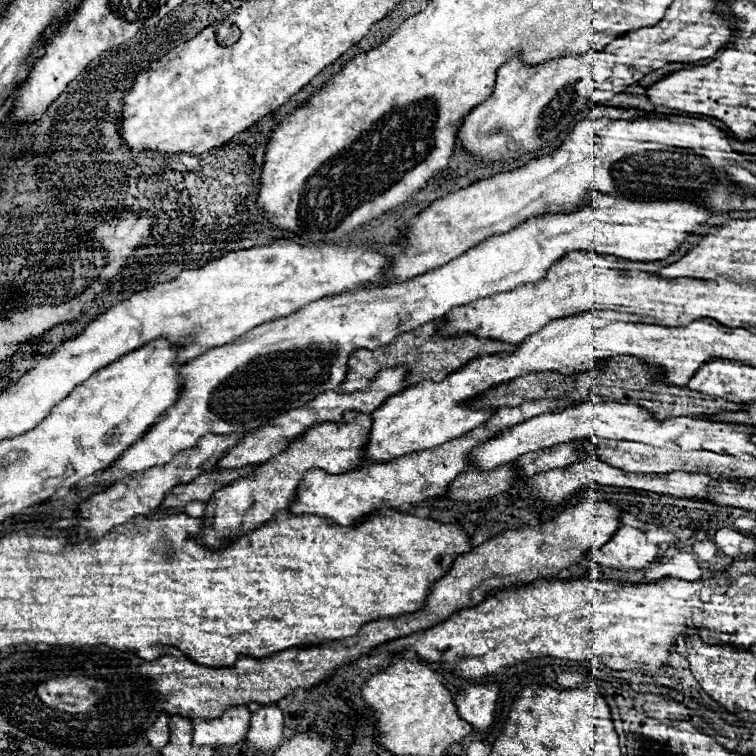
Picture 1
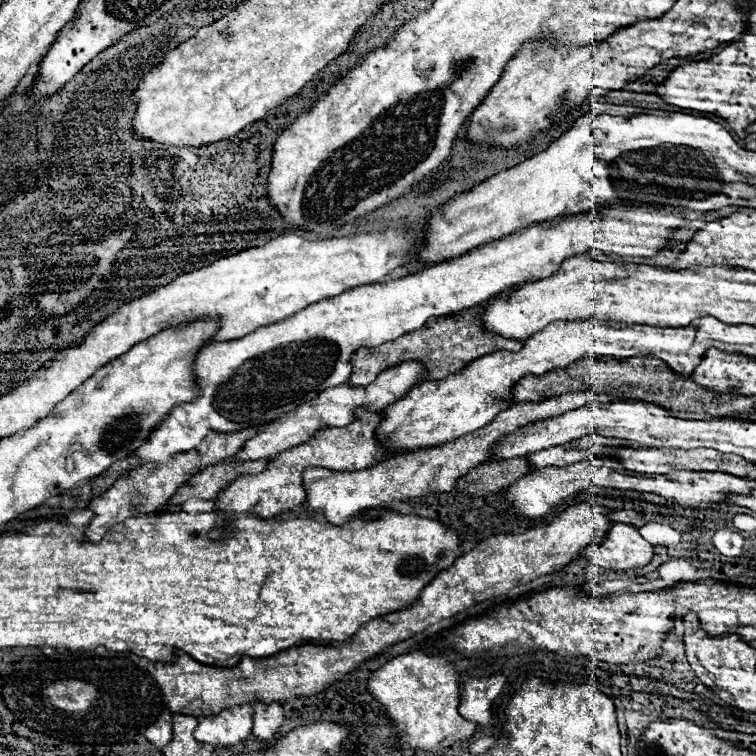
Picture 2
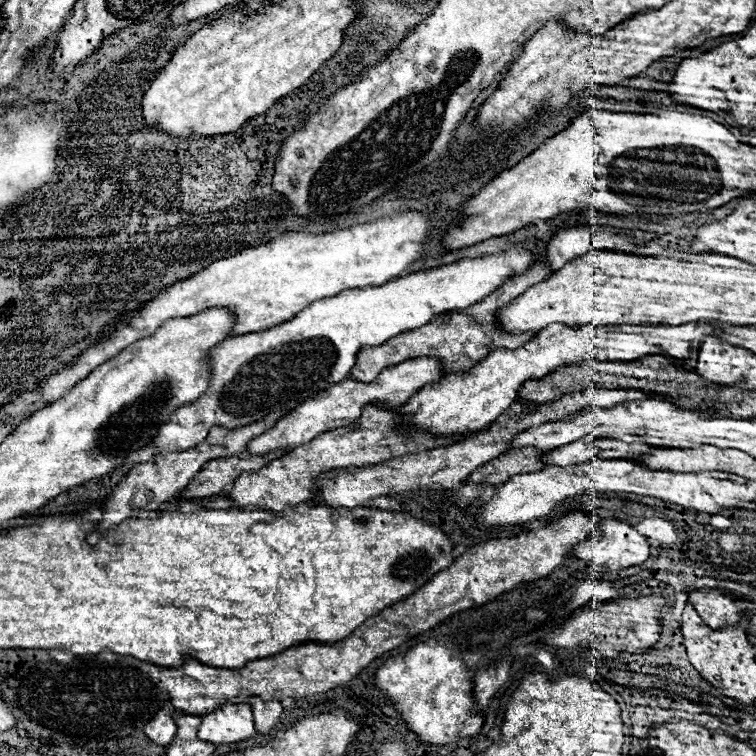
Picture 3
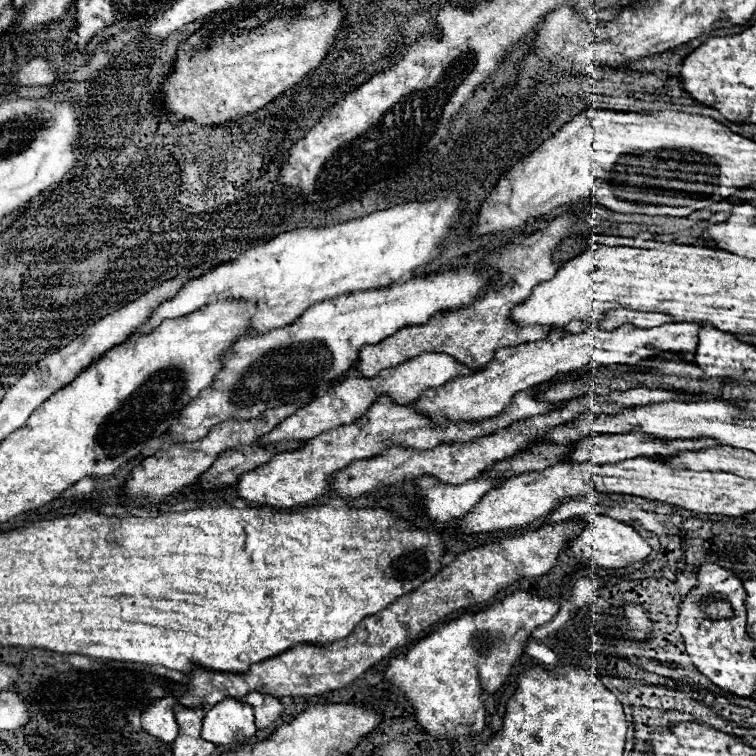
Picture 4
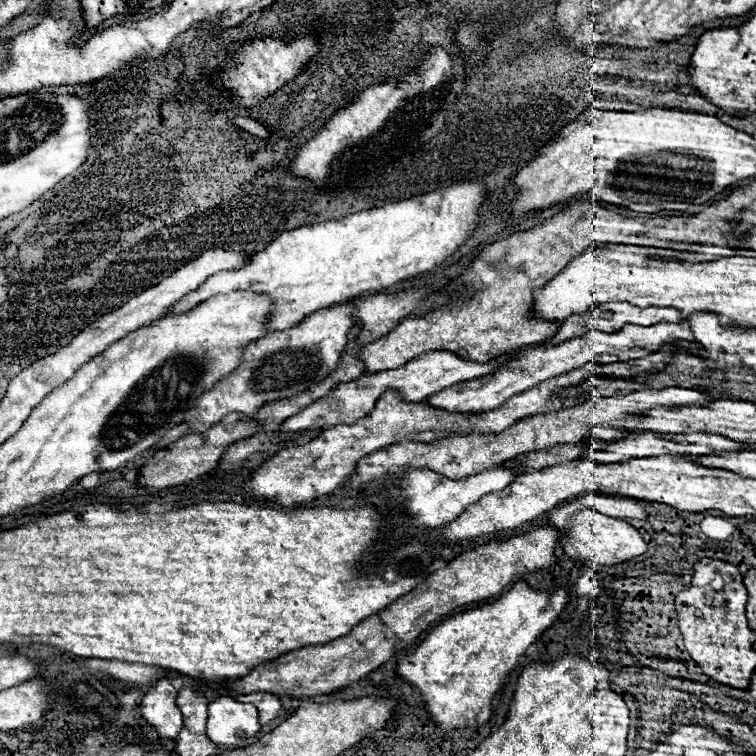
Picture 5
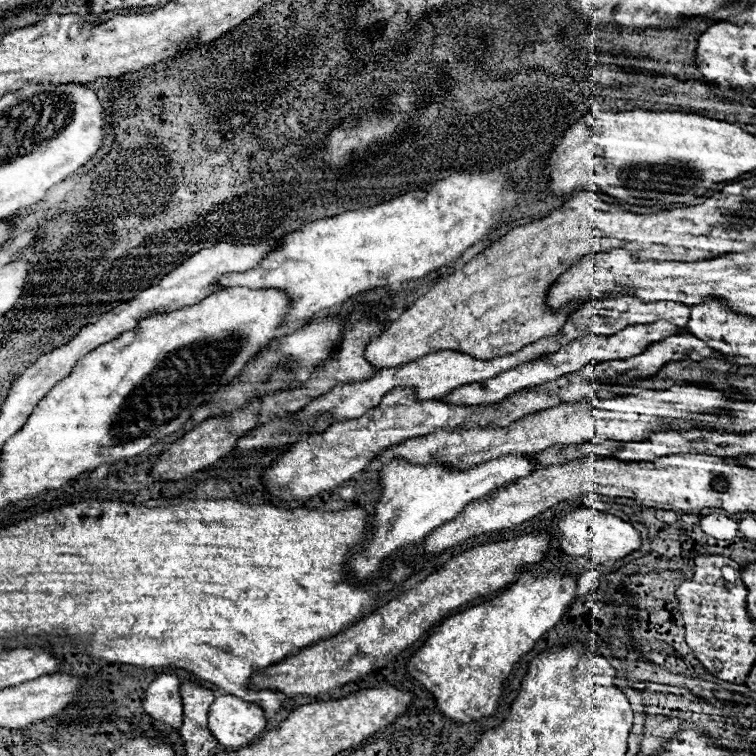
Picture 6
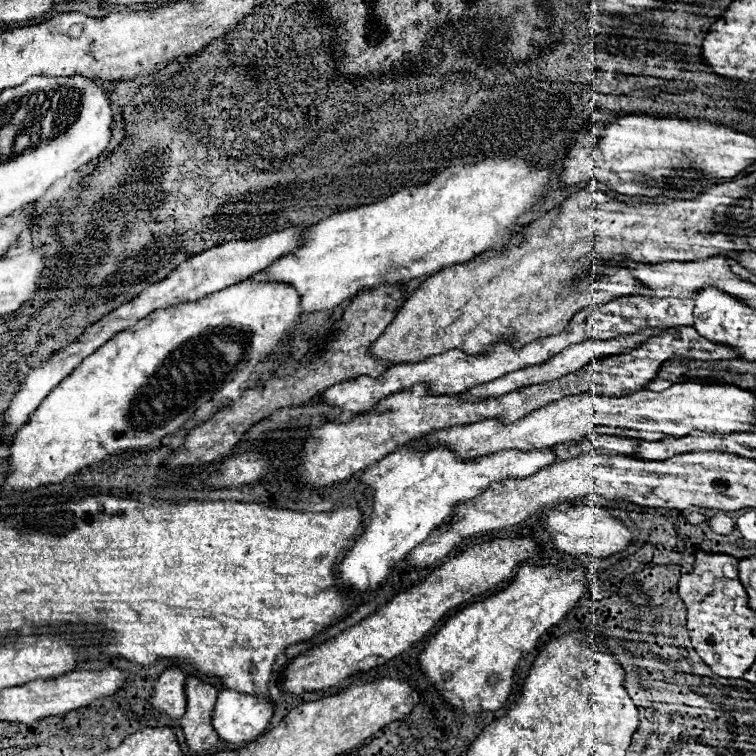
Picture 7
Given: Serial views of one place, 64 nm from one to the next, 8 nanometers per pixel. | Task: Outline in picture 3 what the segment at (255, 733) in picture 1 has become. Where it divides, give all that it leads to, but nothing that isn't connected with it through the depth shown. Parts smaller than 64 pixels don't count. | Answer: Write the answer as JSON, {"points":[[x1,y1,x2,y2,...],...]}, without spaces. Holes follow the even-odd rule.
{"points":[[258,697,249,698,248,704,252,706,254,710,254,724,256,724,256,730,260,734,270,734,270,730,280,722,280,716,282,716,282,706,280,702,264,702,264,700,258,700]]}

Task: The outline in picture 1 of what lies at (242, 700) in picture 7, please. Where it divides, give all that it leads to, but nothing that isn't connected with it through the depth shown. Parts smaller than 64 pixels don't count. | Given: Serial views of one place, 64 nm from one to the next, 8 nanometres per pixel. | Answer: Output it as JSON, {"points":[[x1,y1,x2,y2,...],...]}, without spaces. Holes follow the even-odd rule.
{"points":[[246,706,228,708,222,716,194,720,192,742,196,746,228,746,246,738,250,728,250,710]]}

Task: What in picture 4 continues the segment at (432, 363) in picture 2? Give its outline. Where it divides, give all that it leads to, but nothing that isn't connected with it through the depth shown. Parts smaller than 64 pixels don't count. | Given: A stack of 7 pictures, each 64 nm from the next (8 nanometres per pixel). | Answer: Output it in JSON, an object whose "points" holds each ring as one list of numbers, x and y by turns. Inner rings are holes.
{"points":[[564,214,554,218,548,228,534,232,532,236,520,240,520,244,512,244,508,248,500,248,496,252,486,254,484,264,494,266,500,272,500,280,486,292,482,298,474,300,472,304,456,310,442,310,434,314,426,324,422,326,408,326,396,332,394,336,382,340,380,344,374,346,364,346,360,350,358,362,354,372,360,378,374,378,380,374,384,368,392,368,398,364,404,364,424,352,438,352,438,354,450,354,456,362,460,362,466,368,482,368,492,360,492,354,496,348,508,348,508,346,518,346,526,342,536,342,546,338,550,332,550,326,532,326,532,328,518,328,510,320,510,310,526,300,532,292,532,288,538,282,550,280,560,266,552,262,552,250,558,248,558,244,576,234,596,234,596,236,610,236,610,234,600,234,600,232,590,232,590,216,584,214]]}

